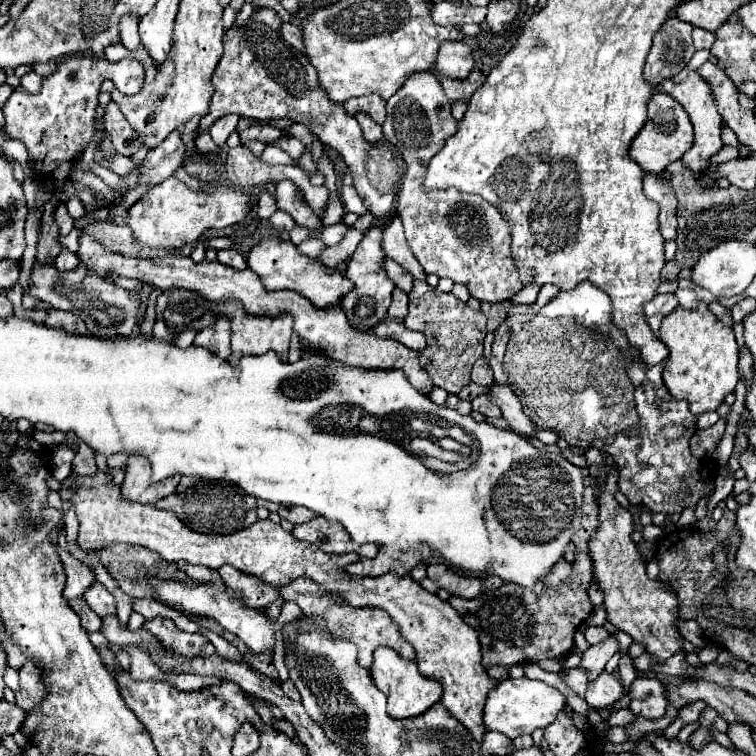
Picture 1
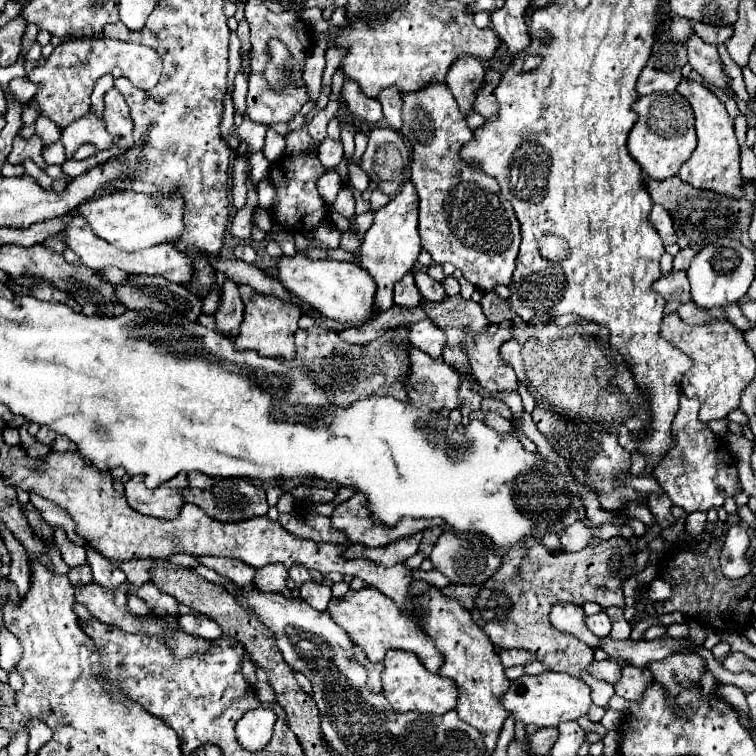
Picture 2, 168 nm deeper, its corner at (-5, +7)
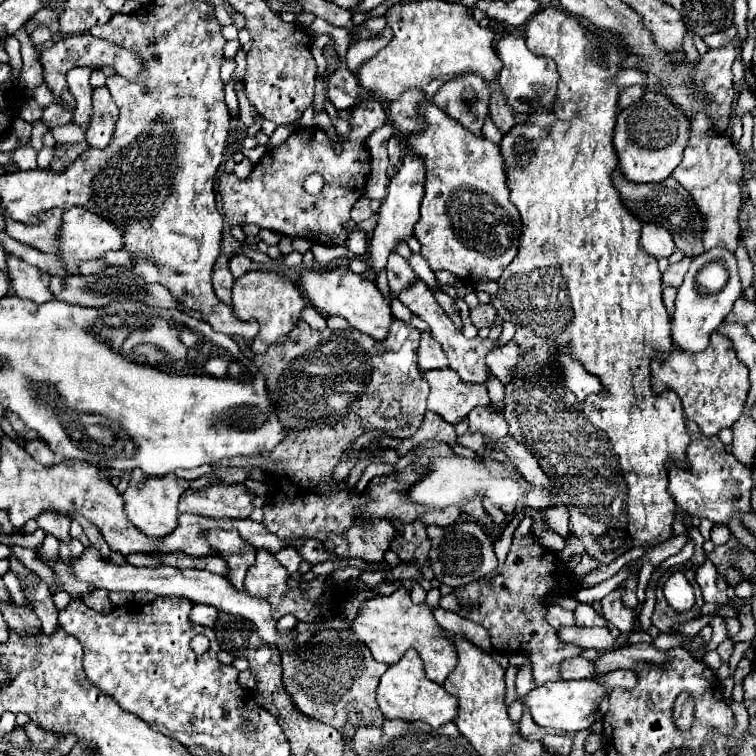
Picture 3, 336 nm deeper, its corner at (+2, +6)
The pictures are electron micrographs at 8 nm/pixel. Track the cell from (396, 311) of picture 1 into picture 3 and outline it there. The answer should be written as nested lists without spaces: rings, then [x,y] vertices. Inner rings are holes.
[[[390,253],[386,273],[388,273],[388,285],[394,295],[400,295],[400,291],[404,291],[416,279],[416,273],[410,269],[408,261],[402,259],[398,253]]]

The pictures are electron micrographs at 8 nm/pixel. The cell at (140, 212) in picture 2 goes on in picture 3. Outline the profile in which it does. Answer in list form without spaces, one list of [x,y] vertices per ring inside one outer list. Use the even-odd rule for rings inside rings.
[[[72,207],[72,209],[64,211],[62,231],[60,231],[60,249],[62,249],[62,261],[70,269],[70,273],[74,273],[78,269],[80,261],[98,259],[102,253],[118,251],[122,247],[124,247],[124,235],[116,223],[112,223],[104,217],[98,217],[96,213],[84,209],[84,207]]]

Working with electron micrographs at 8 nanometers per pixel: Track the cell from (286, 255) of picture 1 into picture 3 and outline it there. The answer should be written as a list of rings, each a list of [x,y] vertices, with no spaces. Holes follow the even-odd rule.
[[[334,267],[334,269],[326,269],[326,271],[304,269],[300,273],[298,287],[306,295],[310,305],[316,307],[316,311],[320,315],[324,315],[324,317],[342,315],[352,325],[352,329],[366,333],[378,341],[386,337],[390,321],[392,321],[390,305],[382,297],[382,293],[378,291],[378,287],[370,279],[366,279],[364,275],[352,273],[348,267]]]

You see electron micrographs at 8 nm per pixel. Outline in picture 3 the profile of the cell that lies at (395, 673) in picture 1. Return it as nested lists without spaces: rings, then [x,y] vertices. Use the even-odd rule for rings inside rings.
[[[414,649],[406,651],[404,657],[388,667],[388,671],[380,677],[376,701],[386,719],[406,719],[406,721],[424,721],[432,727],[440,727],[442,723],[456,719],[458,701],[440,683],[426,679],[422,659]]]

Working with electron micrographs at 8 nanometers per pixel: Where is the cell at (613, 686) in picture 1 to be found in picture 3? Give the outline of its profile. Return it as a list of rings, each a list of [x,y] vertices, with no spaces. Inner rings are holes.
[[[574,657],[560,665],[560,673],[562,679],[588,679],[596,675],[596,665],[584,657]]]

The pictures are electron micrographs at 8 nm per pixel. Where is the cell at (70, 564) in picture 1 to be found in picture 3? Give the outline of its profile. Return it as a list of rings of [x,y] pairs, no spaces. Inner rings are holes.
[[[42,513],[38,519],[38,527],[44,529],[48,535],[54,535],[58,541],[64,541],[68,543],[70,535],[68,535],[68,529],[70,529],[70,517],[62,517],[62,515],[56,515],[56,513]]]

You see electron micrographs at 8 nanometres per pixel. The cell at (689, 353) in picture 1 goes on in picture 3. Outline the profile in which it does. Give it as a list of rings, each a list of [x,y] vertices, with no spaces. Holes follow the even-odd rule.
[[[712,333],[708,349],[704,349],[702,353],[684,353],[674,345],[666,357],[658,353],[650,361],[650,365],[654,393],[662,393],[664,389],[676,391],[682,399],[684,415],[700,427],[702,435],[712,437],[720,429],[732,427],[732,423],[742,415],[742,407],[750,389],[748,367],[736,357],[736,351],[728,337]]]

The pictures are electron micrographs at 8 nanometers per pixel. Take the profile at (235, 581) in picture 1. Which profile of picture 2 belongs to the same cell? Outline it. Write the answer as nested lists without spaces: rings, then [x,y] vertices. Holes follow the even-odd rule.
[[[201,556],[199,562],[211,570],[215,570],[217,574],[229,578],[231,582],[235,582],[237,586],[247,586],[253,584],[255,578],[255,570],[249,564],[243,564],[235,558],[217,558],[217,556]]]

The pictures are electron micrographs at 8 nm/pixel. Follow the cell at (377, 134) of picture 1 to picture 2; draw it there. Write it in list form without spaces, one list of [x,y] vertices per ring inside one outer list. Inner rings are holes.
[[[345,80],[343,90],[341,90],[341,98],[343,98],[343,102],[347,104],[349,112],[351,112],[355,118],[359,118],[361,122],[367,122],[367,124],[375,126],[375,124],[383,118],[379,100],[365,96],[355,80]]]

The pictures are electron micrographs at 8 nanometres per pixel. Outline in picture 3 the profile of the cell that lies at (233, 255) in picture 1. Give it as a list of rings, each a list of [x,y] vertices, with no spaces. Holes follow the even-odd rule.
[[[234,255],[230,259],[228,267],[230,267],[230,271],[232,271],[234,277],[240,277],[240,275],[244,275],[244,273],[248,273],[252,269],[252,259],[246,257],[246,255]]]

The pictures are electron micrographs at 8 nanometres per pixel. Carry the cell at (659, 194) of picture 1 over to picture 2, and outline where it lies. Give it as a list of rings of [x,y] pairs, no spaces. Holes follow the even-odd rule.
[[[653,206],[651,214],[649,214],[649,222],[657,230],[657,234],[663,238],[663,244],[675,244],[677,242],[677,236],[675,236],[675,230],[673,230],[673,222],[667,216],[665,208]]]

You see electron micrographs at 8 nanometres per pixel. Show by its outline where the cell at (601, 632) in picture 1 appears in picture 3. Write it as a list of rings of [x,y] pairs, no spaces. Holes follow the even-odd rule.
[[[578,605],[574,611],[574,619],[578,627],[606,627],[606,619],[594,611],[592,605]]]

